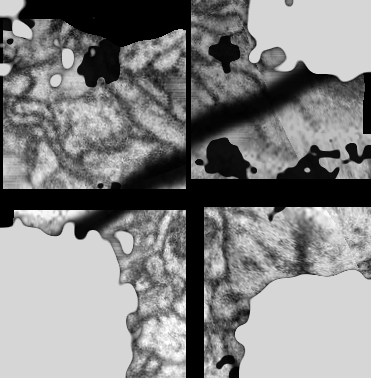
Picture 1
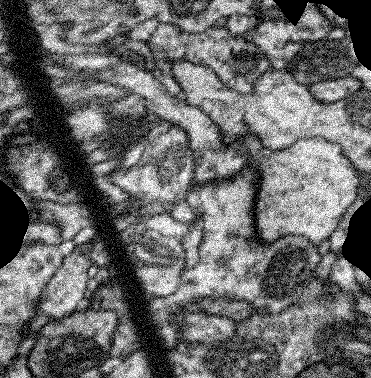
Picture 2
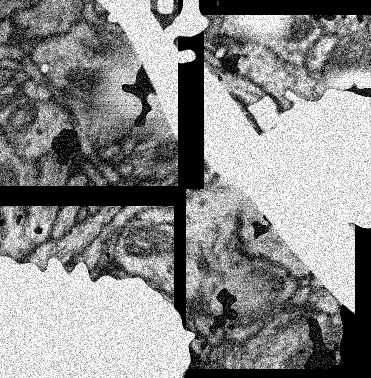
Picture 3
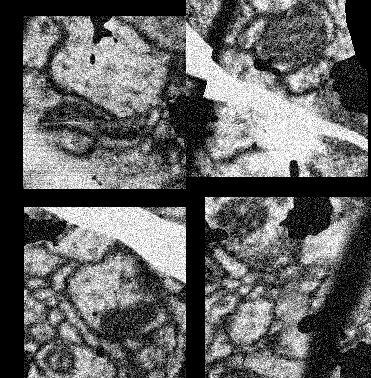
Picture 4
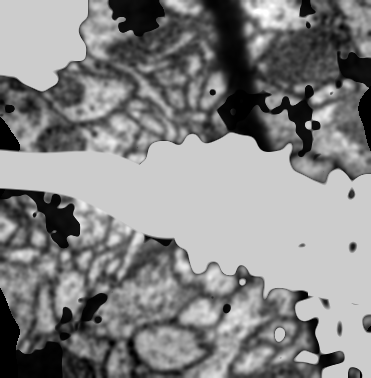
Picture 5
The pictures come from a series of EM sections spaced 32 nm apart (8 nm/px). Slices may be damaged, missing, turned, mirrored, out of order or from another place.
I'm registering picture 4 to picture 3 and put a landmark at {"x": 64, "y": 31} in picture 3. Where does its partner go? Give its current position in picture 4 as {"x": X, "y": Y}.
{"x": 97, "y": 262}

